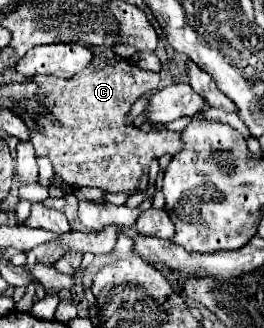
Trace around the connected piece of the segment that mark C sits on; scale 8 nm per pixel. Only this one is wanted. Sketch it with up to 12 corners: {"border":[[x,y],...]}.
{"border":[[120,61],[36,75],[30,143],[72,187],[130,193],[180,133],[126,113],[160,75]]}

